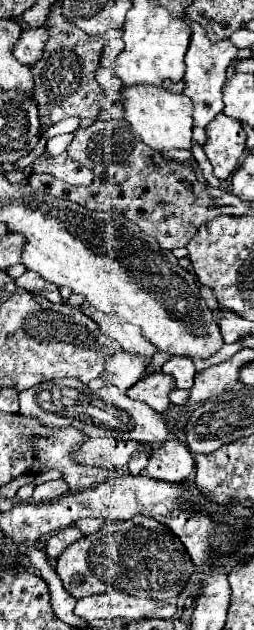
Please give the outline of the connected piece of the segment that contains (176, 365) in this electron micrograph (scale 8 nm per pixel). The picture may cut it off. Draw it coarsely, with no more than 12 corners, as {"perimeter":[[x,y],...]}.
{"perimeter":[[173,356],[167,374],[177,388],[189,390],[195,378],[195,366],[189,358]]}

